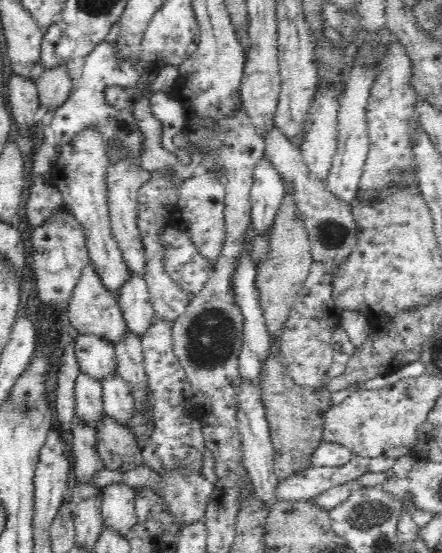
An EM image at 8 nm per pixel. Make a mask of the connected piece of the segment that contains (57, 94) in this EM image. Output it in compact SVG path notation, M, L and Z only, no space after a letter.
M66 64L47 68L36 80L39 104L42 107L57 108L69 97L71 77L67 74Z

